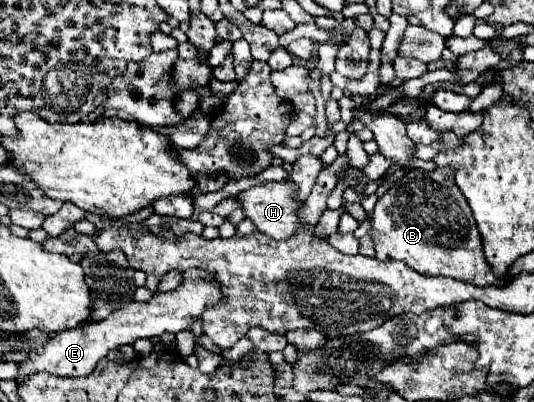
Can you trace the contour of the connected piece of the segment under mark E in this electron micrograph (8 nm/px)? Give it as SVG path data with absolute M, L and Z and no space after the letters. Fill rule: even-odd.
M210 279L210 281L182 281L178 289L168 291L168 293L156 293L144 303L128 303L122 309L116 309L114 313L108 315L108 319L92 321L88 325L82 325L78 329L62 331L50 337L50 341L42 347L36 347L28 353L28 357L18 365L18 375L16 383L24 381L26 377L34 373L50 373L58 377L86 377L94 371L96 363L108 355L108 351L118 349L126 343L134 343L136 339L150 339L162 333L178 333L184 329L190 329L196 317L204 313L204 307L208 303L216 303L222 299L220 285Z

